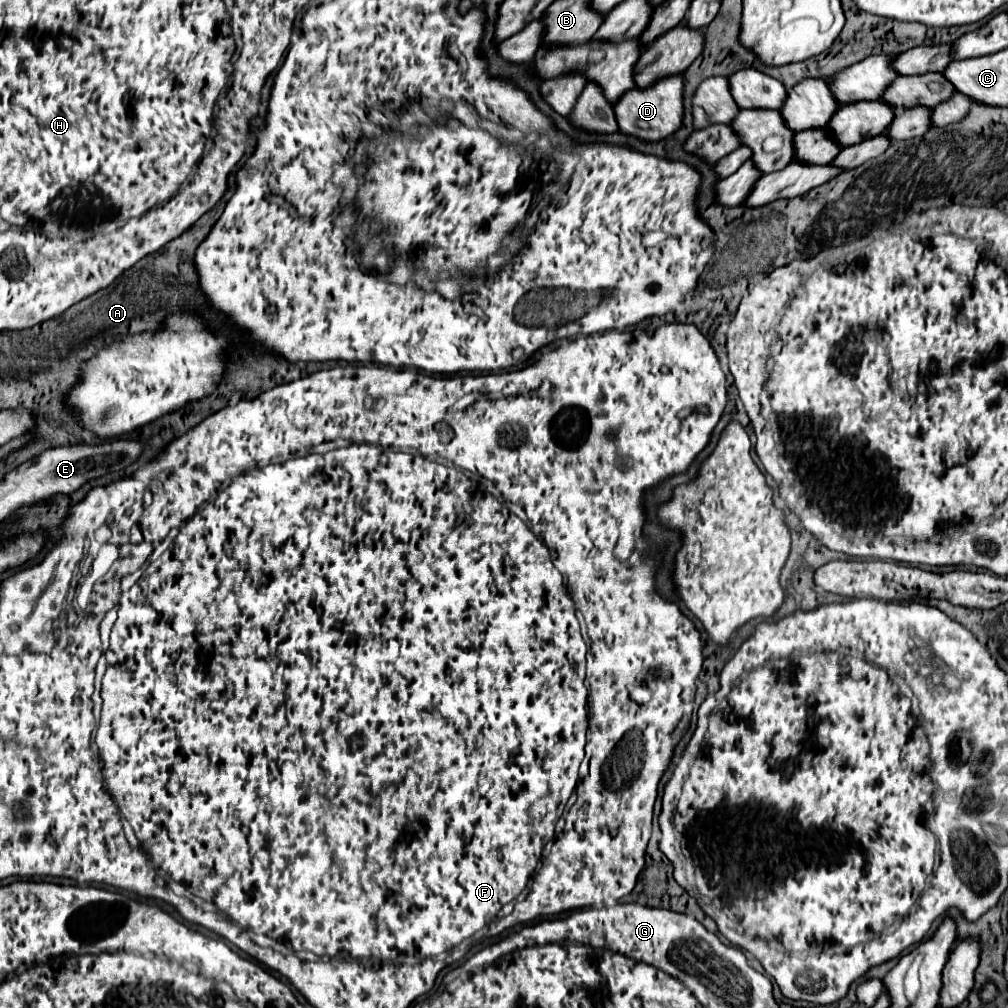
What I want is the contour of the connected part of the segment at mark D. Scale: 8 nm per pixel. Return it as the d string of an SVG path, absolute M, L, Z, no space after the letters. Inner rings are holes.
M672 75L656 81L652 87L640 91L632 89L630 93L624 93L620 101L614 105L614 115L618 121L618 129L624 135L632 135L636 139L654 143L660 139L666 139L682 125L682 75Z

